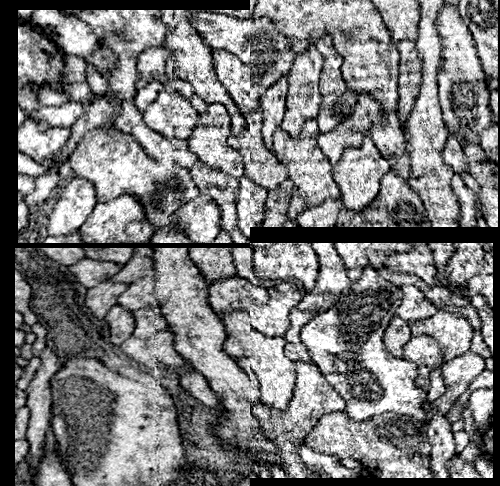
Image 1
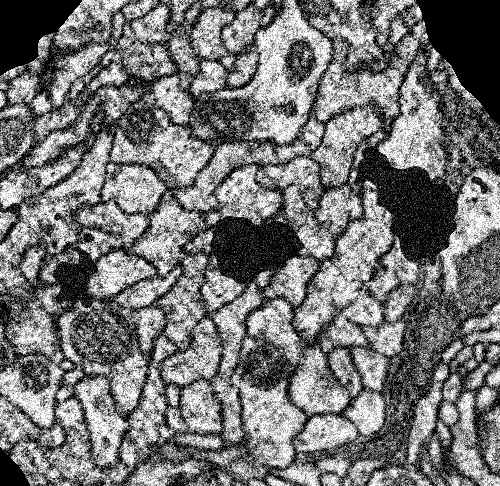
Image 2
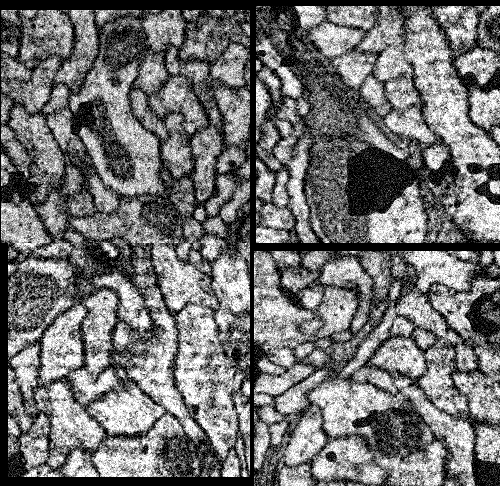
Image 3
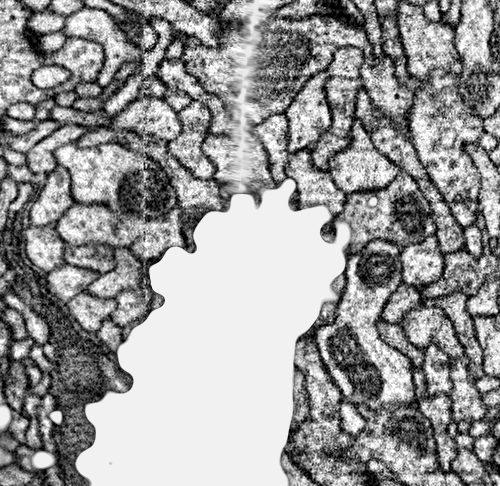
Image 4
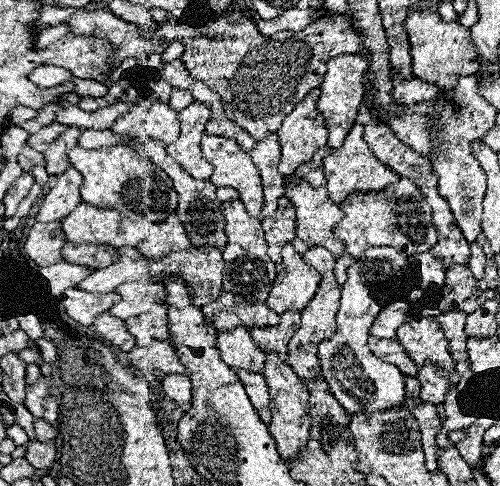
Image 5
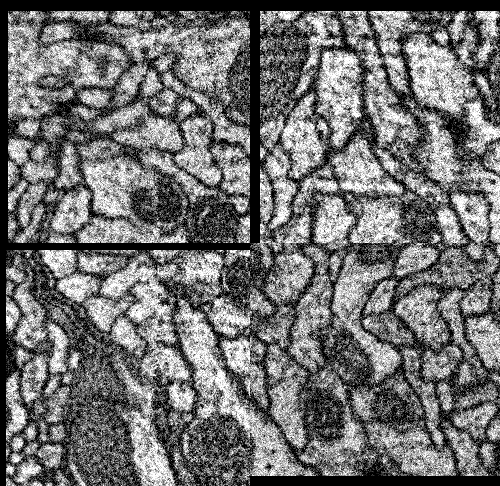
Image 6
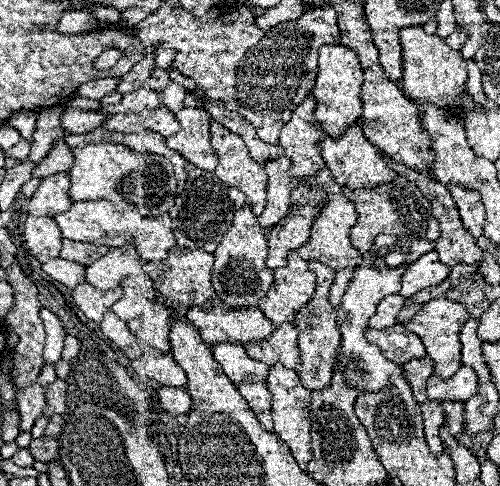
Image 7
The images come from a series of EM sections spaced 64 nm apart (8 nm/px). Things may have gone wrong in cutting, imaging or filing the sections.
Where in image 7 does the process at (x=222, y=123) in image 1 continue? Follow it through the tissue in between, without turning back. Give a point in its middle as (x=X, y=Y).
(x=193, y=142)

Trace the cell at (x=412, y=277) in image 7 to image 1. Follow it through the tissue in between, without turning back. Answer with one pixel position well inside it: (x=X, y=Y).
(x=420, y=261)

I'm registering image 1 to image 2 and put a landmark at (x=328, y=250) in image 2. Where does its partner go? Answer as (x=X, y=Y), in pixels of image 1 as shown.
(x=212, y=304)

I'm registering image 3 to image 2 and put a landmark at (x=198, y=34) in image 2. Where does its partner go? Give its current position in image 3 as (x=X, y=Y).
(x=195, y=93)

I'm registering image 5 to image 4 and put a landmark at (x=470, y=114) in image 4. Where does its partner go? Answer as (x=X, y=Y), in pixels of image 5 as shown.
(x=480, y=113)

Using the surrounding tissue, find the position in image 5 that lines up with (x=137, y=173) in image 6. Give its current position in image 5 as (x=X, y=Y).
(x=131, y=164)

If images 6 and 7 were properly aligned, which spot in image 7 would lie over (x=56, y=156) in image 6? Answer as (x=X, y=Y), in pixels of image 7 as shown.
(x=41, y=144)

